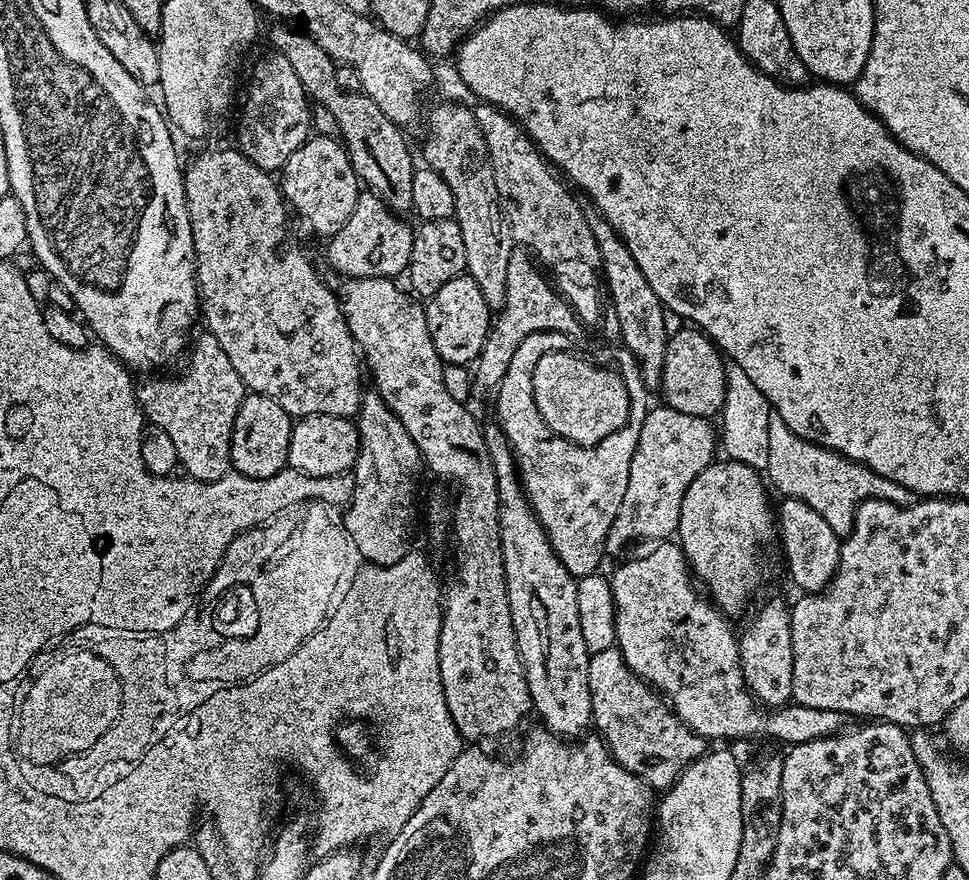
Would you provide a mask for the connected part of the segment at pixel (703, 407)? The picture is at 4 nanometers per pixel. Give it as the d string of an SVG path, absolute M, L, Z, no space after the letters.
M680 326L668 337L666 346L666 362L662 366L659 391L664 392L663 403L667 407L678 410L682 414L715 417L724 411L724 400L727 398L726 360L719 348L695 326Z

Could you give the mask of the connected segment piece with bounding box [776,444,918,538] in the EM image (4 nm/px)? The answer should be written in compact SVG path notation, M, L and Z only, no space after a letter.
M817 444L800 446L804 448L784 448L780 454L784 460L812 460L812 464L780 464L776 468L776 488L781 497L790 500L801 500L810 506L810 510L818 510L822 518L830 525L830 530L838 537L845 537L852 530L856 517L856 507L867 500L885 500L905 508L916 503L915 492L906 490L906 486L898 486L890 482L890 478L882 478L865 464L858 464L841 456L831 448L823 448Z

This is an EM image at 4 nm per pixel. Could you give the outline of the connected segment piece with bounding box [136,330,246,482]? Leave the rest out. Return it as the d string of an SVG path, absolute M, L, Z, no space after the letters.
M207 330L201 332L197 340L195 337L191 341L188 365L177 376L141 383L136 390L136 402L145 421L158 426L174 441L179 467L185 468L183 471L191 479L214 482L233 471L230 446L234 418L238 418L246 389L242 378L238 378L238 370L226 358L226 350L218 346L218 338Z

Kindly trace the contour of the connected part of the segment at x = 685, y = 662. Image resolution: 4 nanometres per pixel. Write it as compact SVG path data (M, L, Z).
M660 542L653 548L656 548L653 552L648 552L637 560L626 561L616 573L611 573L616 607L615 647L620 649L626 666L630 666L634 674L652 685L672 705L676 717L689 730L708 742L748 740L751 736L777 736L778 739L785 740L785 745L788 746L814 742L827 736L839 736L845 731L846 716L838 710L818 710L798 703L783 710L765 710L753 700L744 684L737 633L732 633L731 626L727 624L729 621L694 583L694 573L688 567L688 560L679 543Z

